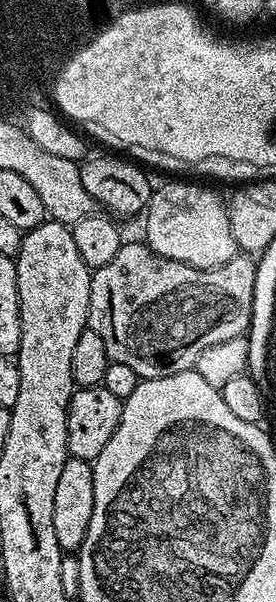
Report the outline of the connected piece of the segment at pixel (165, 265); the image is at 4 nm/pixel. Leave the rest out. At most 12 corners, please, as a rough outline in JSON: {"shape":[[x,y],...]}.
{"shape":[[128,240],[88,326],[140,379],[248,332],[256,262],[198,269]]}

